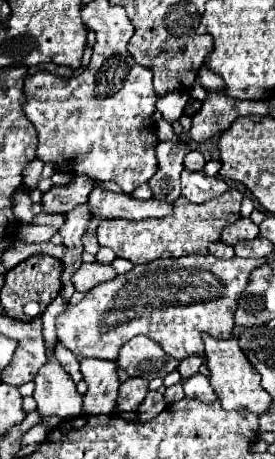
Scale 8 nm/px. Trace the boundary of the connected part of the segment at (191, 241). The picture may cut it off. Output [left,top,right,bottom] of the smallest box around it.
[97,187,243,263]

